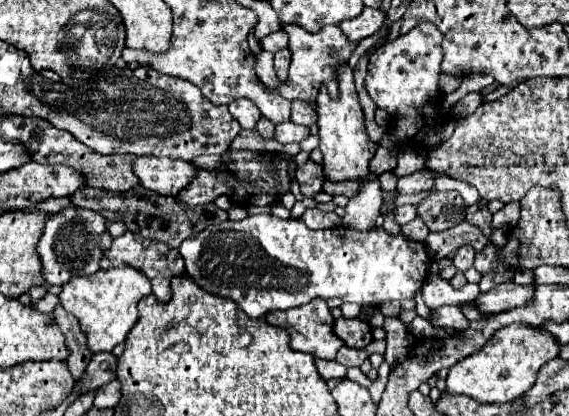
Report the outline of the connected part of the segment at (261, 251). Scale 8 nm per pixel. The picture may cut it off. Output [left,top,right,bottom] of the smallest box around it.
[179,215,431,319]

